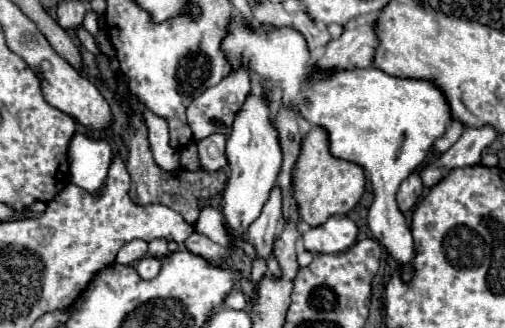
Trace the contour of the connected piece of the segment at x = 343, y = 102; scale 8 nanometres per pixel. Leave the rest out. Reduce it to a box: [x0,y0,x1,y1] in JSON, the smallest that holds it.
[221,17,451,283]

